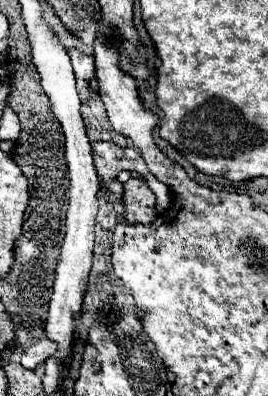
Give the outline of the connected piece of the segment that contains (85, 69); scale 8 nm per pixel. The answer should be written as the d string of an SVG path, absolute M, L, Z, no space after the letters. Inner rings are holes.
M78 49L70 51L70 59L72 59L80 99L82 99L82 103L86 103L88 101L88 83L90 83L92 75L94 75L94 61L92 61L92 57L80 53Z

